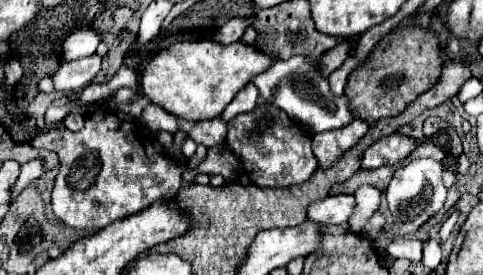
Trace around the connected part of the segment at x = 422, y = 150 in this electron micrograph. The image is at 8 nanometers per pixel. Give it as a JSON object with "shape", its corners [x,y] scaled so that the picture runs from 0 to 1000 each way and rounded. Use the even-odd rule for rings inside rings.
{"shape":[[[874,513],[874,520],[865,520],[865,535],[857,542],[857,556],[849,556],[849,564],[836,578],[836,593],[845,600],[849,585],[874,578],[874,571],[890,571],[890,578],[915,585],[915,578],[919,578],[919,549],[915,549],[911,535],[903,535],[894,513]]]}

